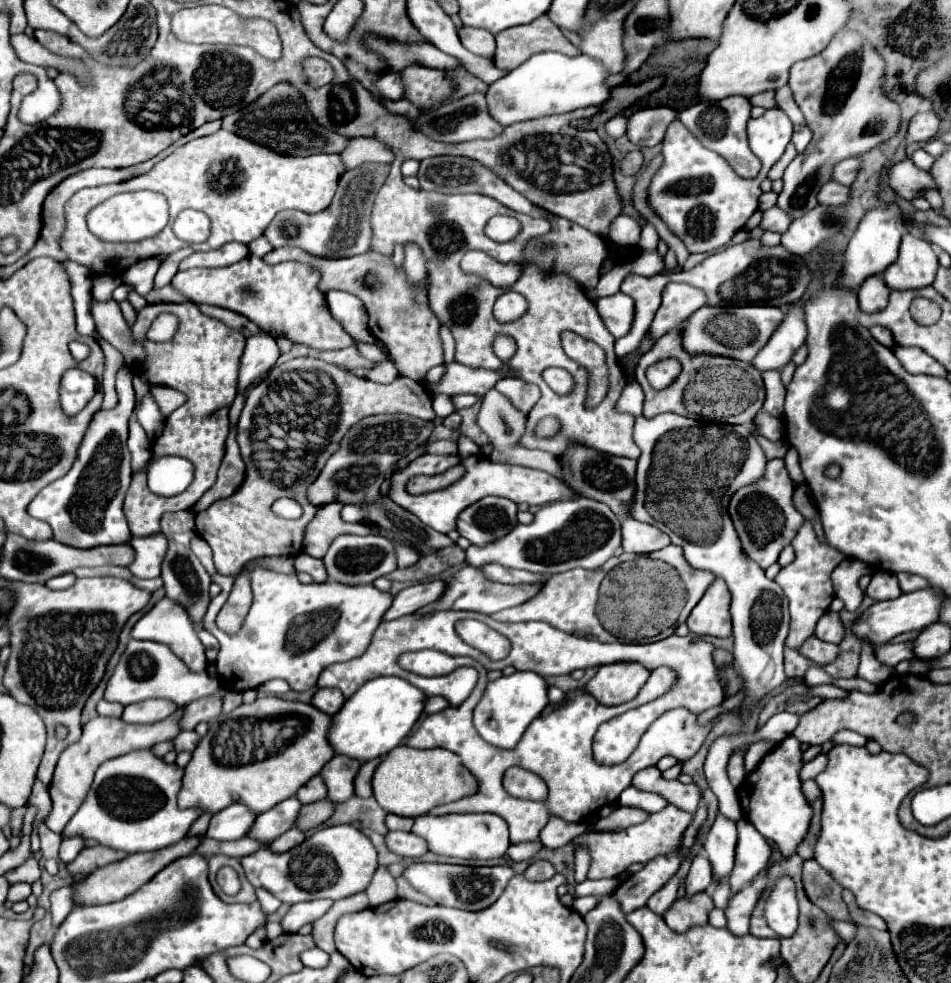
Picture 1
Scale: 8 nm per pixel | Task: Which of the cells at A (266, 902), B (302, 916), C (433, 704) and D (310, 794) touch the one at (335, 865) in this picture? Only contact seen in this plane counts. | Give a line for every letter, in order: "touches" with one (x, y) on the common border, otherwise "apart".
A: touches (270, 893)
B: touches (312, 900)
C: apart
D: apart

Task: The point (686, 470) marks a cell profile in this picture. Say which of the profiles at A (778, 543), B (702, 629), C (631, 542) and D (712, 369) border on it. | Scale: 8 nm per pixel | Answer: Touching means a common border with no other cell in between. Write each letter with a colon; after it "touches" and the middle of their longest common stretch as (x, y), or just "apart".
A: touches (734, 524)
B: touches (730, 602)
C: touches (651, 525)
D: touches (713, 420)

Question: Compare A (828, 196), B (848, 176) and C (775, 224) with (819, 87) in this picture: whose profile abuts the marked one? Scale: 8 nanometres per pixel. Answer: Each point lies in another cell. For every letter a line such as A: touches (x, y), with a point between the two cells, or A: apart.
A: touches (820, 188)
B: touches (841, 161)
C: touches (784, 211)

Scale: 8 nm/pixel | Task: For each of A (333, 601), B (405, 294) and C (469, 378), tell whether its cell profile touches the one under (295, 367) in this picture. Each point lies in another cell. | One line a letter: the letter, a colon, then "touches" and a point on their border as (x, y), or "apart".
A: touches (226, 575)
B: touches (412, 379)
C: touches (429, 390)

